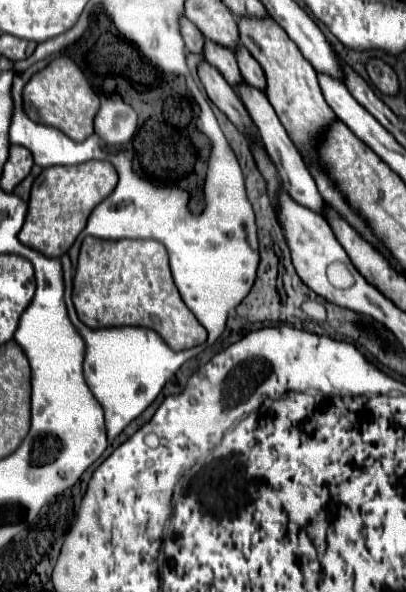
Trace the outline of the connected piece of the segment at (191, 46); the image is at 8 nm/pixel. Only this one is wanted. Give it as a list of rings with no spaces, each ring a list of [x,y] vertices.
[[[183,19],[181,21],[181,35],[185,39],[185,45],[191,53],[197,53],[197,55],[203,55],[203,47],[205,47],[205,37],[201,35],[201,31],[189,21],[189,19]]]

